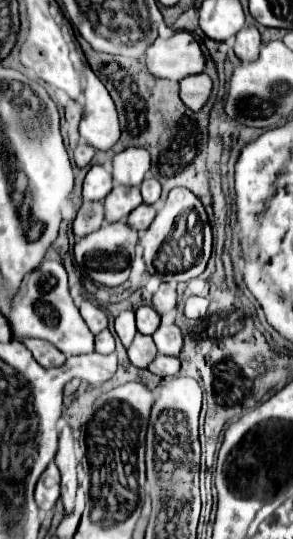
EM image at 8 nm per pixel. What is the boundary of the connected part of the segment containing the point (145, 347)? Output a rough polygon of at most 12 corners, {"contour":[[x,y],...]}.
{"contour":[[137,333],[127,349],[135,367],[145,369],[157,347],[149,335]]}

